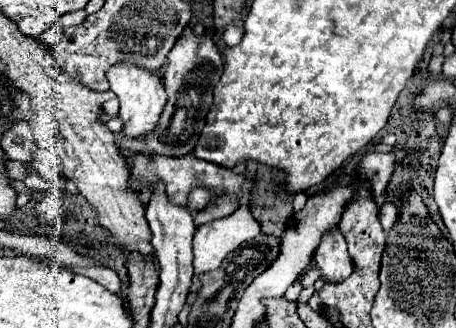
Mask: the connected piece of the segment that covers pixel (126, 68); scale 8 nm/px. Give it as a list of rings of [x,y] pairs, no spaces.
[[[116,63],[108,71],[108,83],[110,89],[120,99],[120,119],[124,121],[124,135],[126,137],[142,137],[150,131],[154,131],[164,105],[166,105],[166,91],[160,81],[158,71],[148,71],[144,67],[136,67],[134,63]]]

